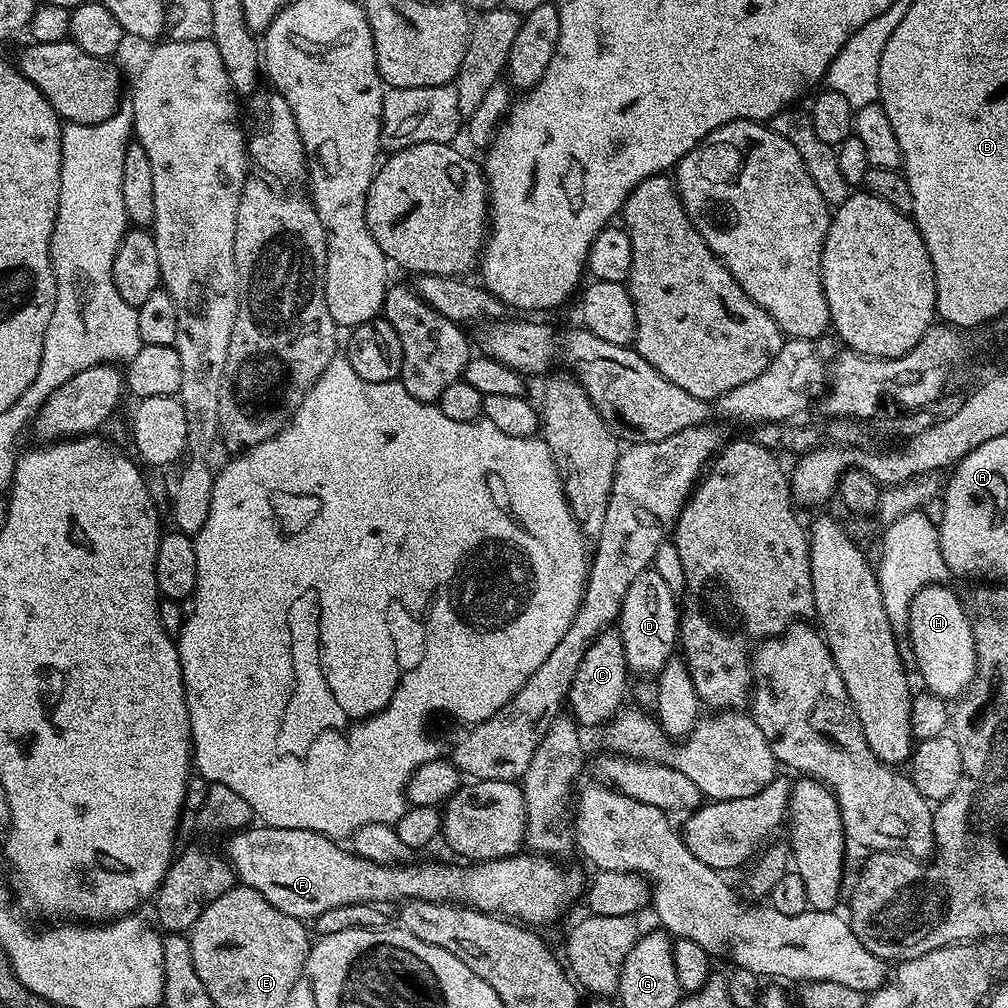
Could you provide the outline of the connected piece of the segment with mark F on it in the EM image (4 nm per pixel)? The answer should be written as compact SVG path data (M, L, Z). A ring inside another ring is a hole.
M252 826L247 830L233 832L227 837L228 860L236 871L236 876L245 888L258 890L266 902L278 906L291 916L297 916L305 922L311 921L325 910L334 910L336 906L351 904L375 904L377 906L395 905L406 900L439 900L477 908L479 912L503 914L515 918L528 926L552 924L576 899L581 899L586 884L580 881L580 872L576 868L563 868L563 863L546 856L535 854L517 854L501 860L481 860L469 863L468 868L459 868L456 864L375 864L356 855L351 850L343 852L341 845L331 836L323 836L314 830L290 830L289 828L270 828Z

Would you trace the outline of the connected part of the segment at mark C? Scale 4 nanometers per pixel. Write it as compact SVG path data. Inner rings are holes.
M608 627L604 632L597 634L596 640L590 643L582 655L569 688L566 704L568 708L572 707L570 715L581 729L599 729L621 711L625 703L624 691L628 688L628 676L630 677L630 669L620 633L615 627Z

